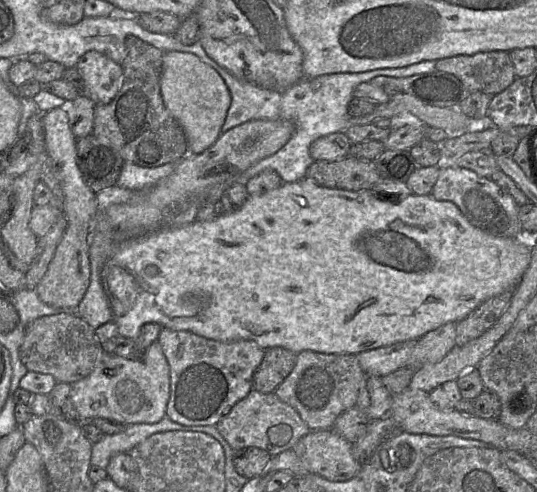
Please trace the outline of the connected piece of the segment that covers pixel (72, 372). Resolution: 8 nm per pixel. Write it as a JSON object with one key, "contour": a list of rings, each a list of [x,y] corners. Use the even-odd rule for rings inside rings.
{"contour":[[[76,313],[42,316],[25,330],[19,356],[30,372],[51,375],[58,383],[72,384],[87,377],[93,370],[100,351],[95,329]]]}

